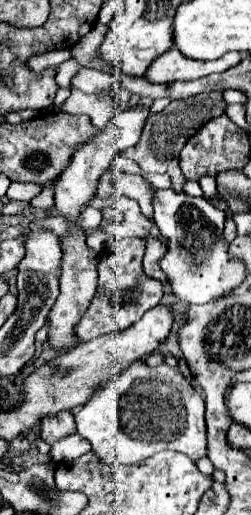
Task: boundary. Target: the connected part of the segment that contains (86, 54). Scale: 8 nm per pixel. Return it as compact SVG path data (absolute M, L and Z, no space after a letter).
M96 22L94 28L92 28L82 40L78 40L78 42L72 46L72 58L74 58L78 64L86 66L86 68L96 68L96 70L114 74L116 68L110 66L108 62L100 60L100 56L98 56L98 48L100 48L100 44L104 42L106 32L108 32L108 26L102 24L102 22Z

